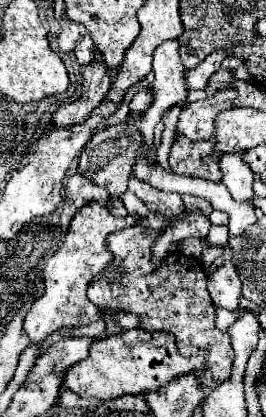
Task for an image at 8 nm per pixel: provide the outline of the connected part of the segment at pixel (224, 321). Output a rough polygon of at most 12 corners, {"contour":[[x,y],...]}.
{"contour":[[215,308],[215,324],[227,330],[235,314],[227,308]]}

